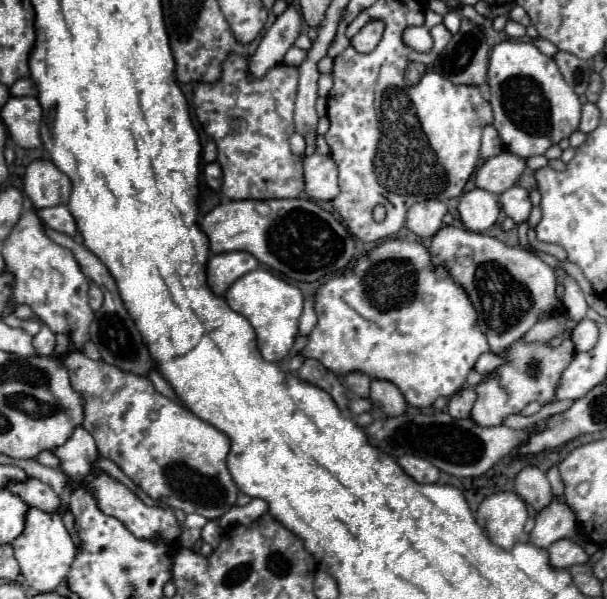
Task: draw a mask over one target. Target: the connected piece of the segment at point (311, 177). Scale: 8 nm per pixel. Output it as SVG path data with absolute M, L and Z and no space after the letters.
M312 154L304 158L306 194L312 200L334 200L338 196L338 166L330 156Z

